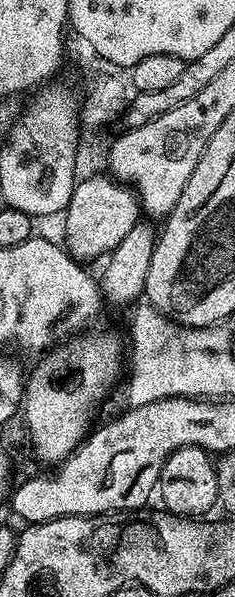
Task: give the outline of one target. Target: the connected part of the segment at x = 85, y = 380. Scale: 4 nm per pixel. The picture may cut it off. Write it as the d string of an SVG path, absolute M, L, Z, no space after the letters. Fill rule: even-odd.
M87 331L54 346L40 361L25 381L21 421L31 432L36 459L55 467L84 444L95 408L120 380L119 345L103 333Z

